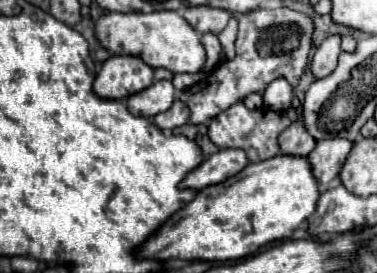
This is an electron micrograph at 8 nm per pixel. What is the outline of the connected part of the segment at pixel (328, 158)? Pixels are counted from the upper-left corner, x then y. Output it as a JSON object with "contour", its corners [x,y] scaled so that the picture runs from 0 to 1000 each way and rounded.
{"contour":[[[857,509],[841,524],[836,553],[825,553],[814,582],[830,604],[830,634],[857,685],[867,685],[867,670],[899,641],[931,546],[936,516],[926,509]]]}

